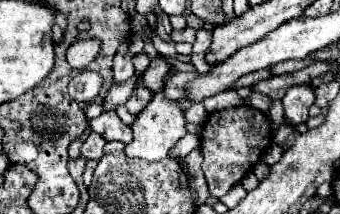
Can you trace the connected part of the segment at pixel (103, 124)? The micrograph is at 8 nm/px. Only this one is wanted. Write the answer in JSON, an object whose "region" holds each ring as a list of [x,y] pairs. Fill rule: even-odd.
{"region":[[[104,112],[98,118],[92,118],[90,128],[96,134],[102,134],[108,142],[118,140],[118,142],[130,144],[130,140],[132,140],[132,128],[128,124],[124,124],[114,112]]]}

